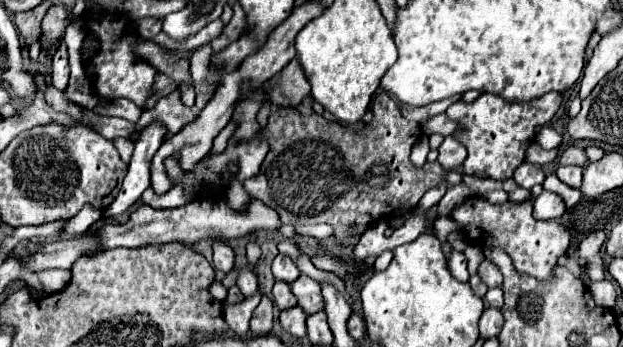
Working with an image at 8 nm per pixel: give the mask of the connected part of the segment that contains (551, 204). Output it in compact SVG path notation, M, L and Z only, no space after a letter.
M542 192L534 200L534 218L536 220L556 220L564 214L566 206L562 204L560 196L554 196L554 192Z

